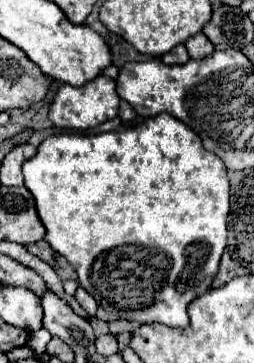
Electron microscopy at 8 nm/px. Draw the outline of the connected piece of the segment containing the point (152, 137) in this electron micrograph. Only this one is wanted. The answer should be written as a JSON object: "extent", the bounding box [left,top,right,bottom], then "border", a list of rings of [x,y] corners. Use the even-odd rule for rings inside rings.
{"extent":[22,113,230,327],"border":[[[160,113],[156,117],[148,117],[136,127],[118,127],[116,131],[100,133],[100,135],[78,135],[78,133],[62,133],[44,139],[38,147],[38,153],[22,165],[24,185],[36,199],[38,217],[46,227],[46,241],[52,245],[56,253],[60,253],[78,273],[80,285],[98,301],[102,311],[116,319],[138,321],[138,323],[162,323],[166,327],[188,327],[188,303],[196,297],[204,295],[212,287],[212,279],[218,273],[220,259],[226,247],[226,221],[230,211],[230,191],[228,191],[228,175],[226,165],[212,151],[204,149],[202,139],[182,121],[174,119],[168,113]]]}

